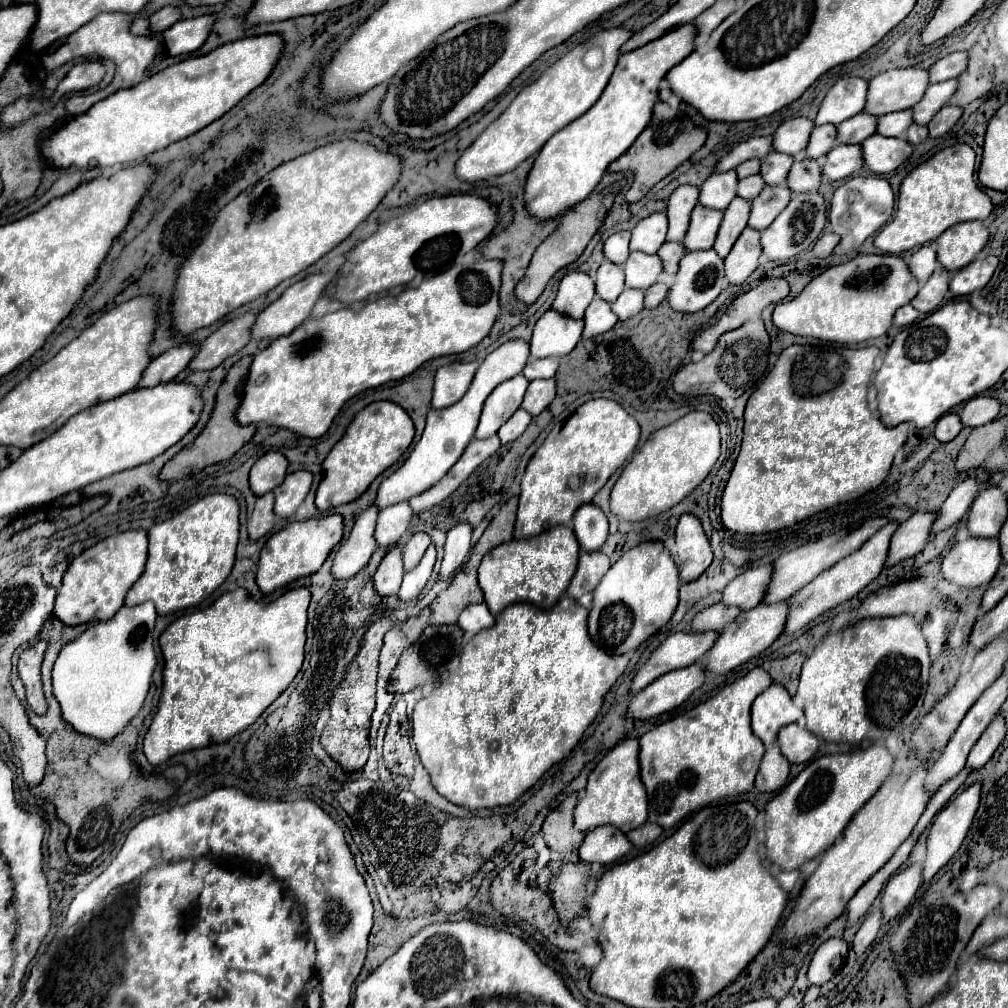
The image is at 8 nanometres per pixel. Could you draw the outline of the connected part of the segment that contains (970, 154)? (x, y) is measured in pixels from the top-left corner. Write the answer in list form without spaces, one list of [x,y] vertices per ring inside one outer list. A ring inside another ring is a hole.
[[[967,144],[943,148],[931,160],[919,164],[901,182],[897,212],[875,236],[875,246],[885,254],[899,254],[939,238],[953,224],[985,220],[991,214],[993,204],[989,196],[975,184],[973,172],[975,152]]]

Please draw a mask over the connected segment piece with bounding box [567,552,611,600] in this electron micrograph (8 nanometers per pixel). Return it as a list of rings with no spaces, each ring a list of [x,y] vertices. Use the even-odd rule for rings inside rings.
[[[581,552],[577,572],[567,588],[567,594],[579,600],[583,594],[593,592],[595,586],[601,582],[605,572],[609,570],[611,562],[603,552]]]

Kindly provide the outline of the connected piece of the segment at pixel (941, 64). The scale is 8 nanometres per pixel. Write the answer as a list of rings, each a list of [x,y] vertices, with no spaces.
[[[953,52],[941,60],[937,60],[931,68],[929,68],[929,74],[931,74],[931,82],[943,82],[943,80],[949,80],[949,78],[957,78],[965,72],[969,64],[969,52]]]

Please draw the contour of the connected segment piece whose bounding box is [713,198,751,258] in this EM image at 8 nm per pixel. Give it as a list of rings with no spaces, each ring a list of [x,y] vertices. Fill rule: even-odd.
[[[735,198],[727,210],[725,210],[725,218],[721,222],[721,228],[717,232],[717,240],[715,240],[715,252],[725,258],[729,254],[729,250],[733,248],[733,244],[737,242],[739,234],[743,232],[743,228],[747,226],[749,220],[749,212],[751,212],[751,202],[745,198]]]

